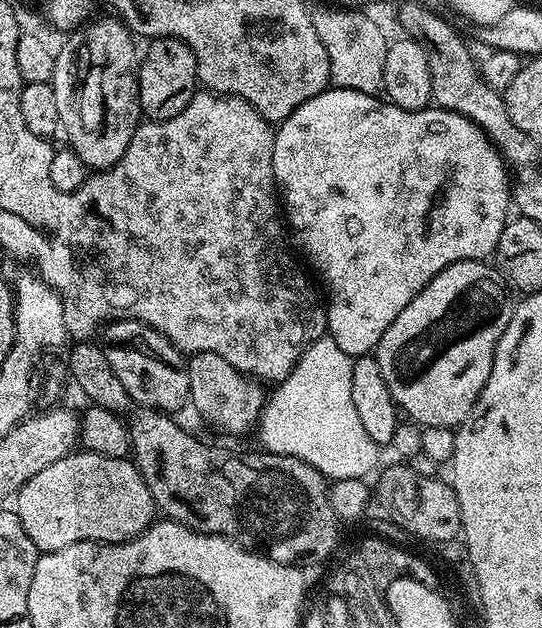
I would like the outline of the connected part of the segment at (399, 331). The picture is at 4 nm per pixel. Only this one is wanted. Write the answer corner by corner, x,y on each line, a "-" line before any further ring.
461,260
440,270
440,274
430,279
428,286
400,310
396,322
392,322
380,338
376,349
380,374
384,374
384,382
388,382
394,403
419,426
457,429
468,418
476,398
480,398
480,390
484,390
488,382
488,374
492,374
496,346
512,318
514,304
497,267
488,265
481,260

